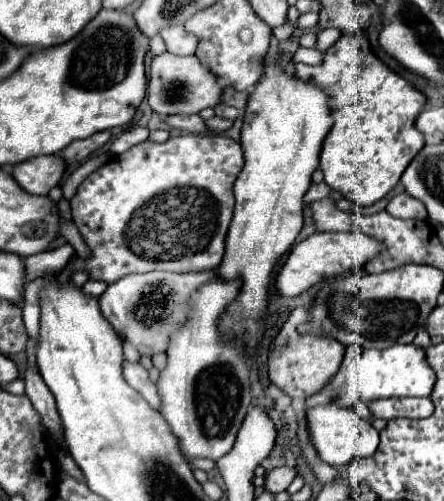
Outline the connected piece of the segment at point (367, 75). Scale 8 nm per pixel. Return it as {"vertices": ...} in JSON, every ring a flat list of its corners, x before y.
{"vertices":[[343,34,319,66,297,64,297,76,323,86,331,96,333,128,323,142,319,164,325,182,357,206,369,206,387,196,425,146,415,120,425,110,427,96,383,64,361,34]]}

